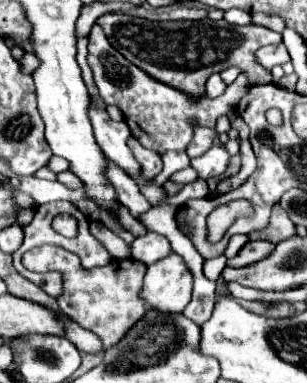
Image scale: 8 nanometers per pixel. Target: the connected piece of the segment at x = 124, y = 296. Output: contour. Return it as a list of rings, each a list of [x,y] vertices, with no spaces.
[[[38,246],[26,252],[24,266],[34,272],[62,272],[62,294],[56,298],[58,308],[76,324],[94,332],[102,340],[104,348],[114,346],[118,340],[122,340],[126,328],[132,328],[136,320],[140,320],[146,312],[146,302],[140,298],[146,266],[134,258],[112,260],[102,268],[86,270],[80,266],[78,256],[74,256],[72,252],[66,252],[64,248],[56,246]]]

